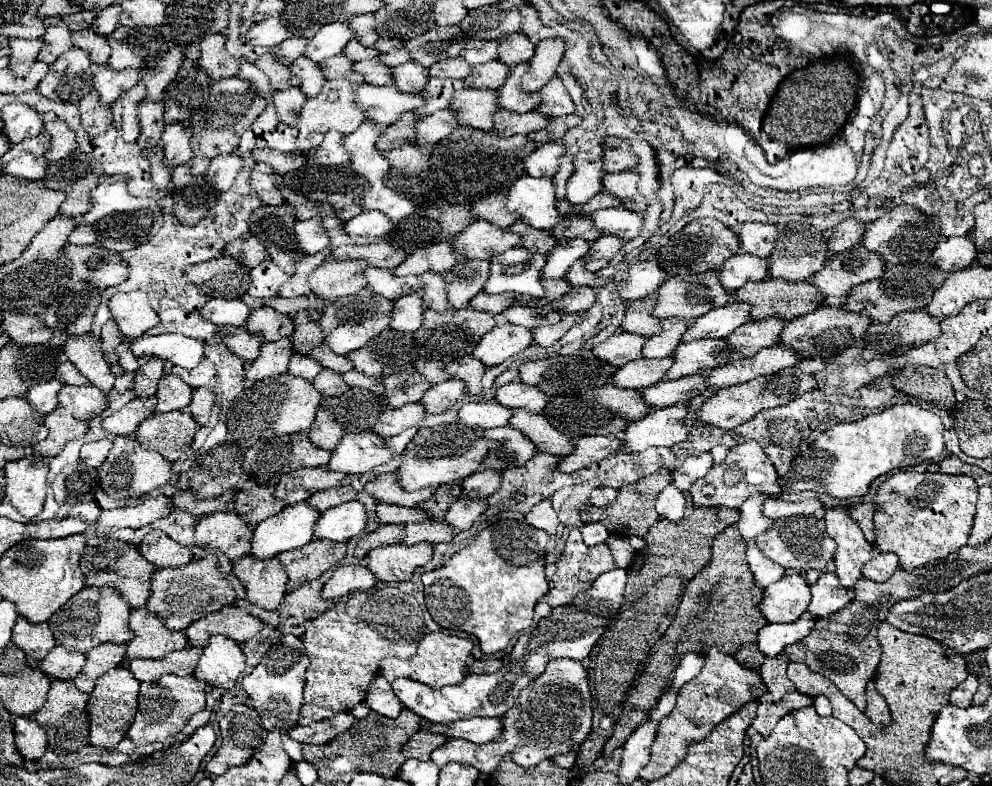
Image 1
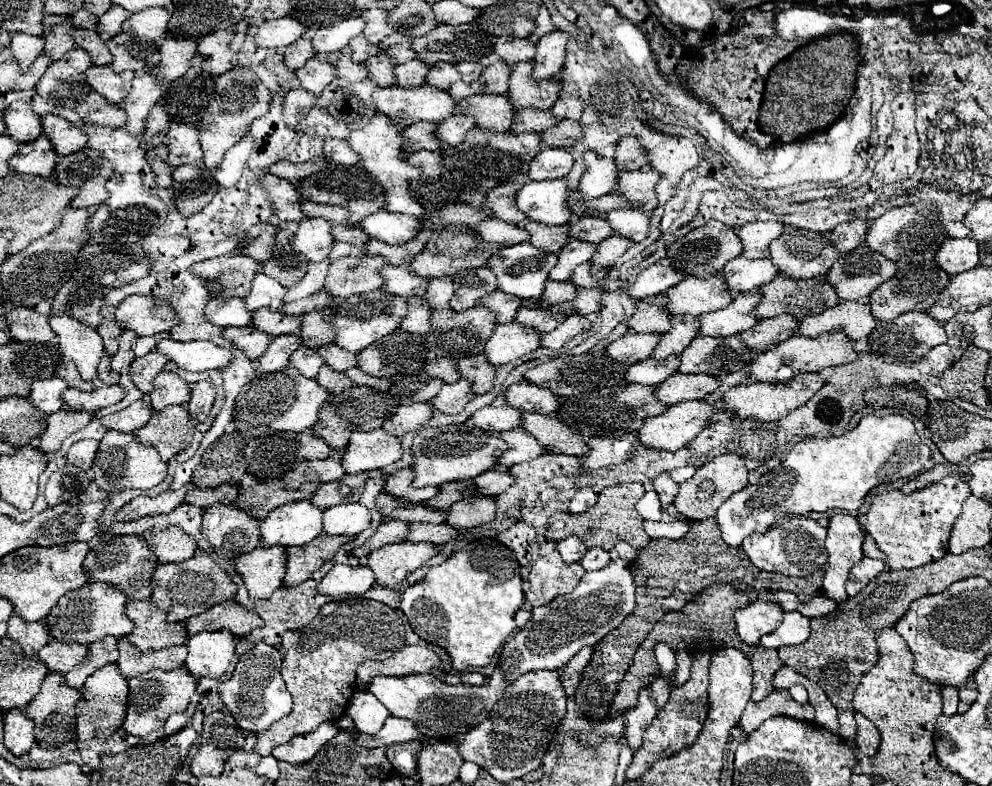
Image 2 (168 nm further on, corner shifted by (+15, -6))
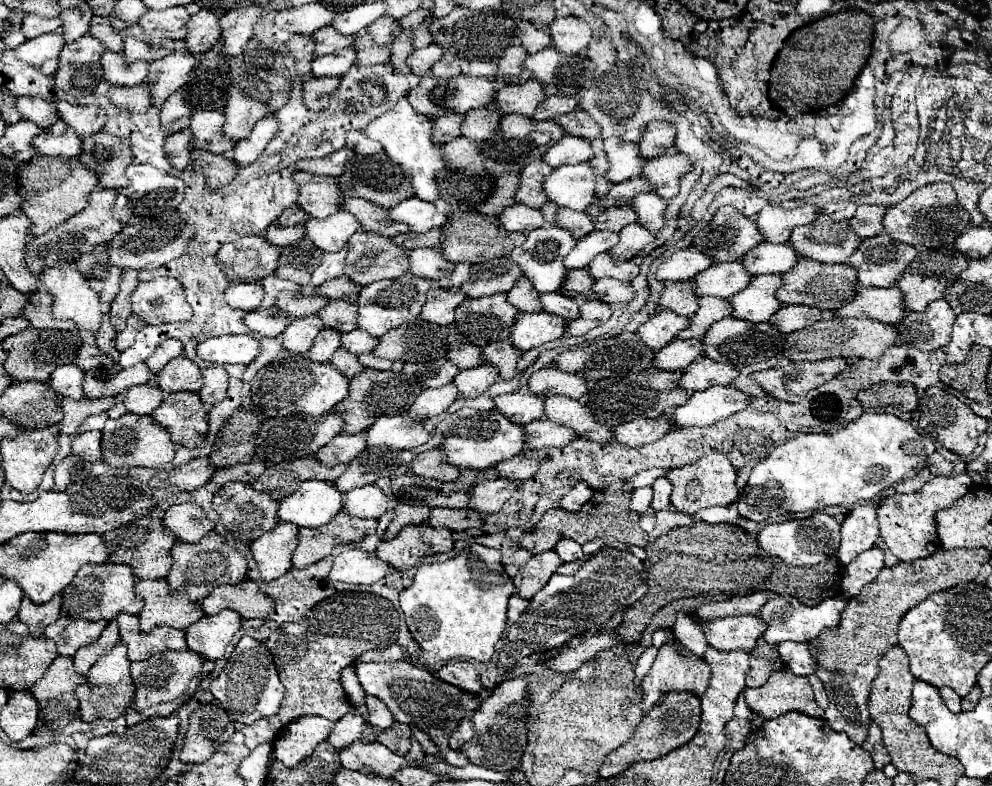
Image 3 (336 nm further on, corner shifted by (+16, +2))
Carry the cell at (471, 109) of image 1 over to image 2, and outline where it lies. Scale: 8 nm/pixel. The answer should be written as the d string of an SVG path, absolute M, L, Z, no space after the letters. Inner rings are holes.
M467 96L457 102L461 114L469 114L477 120L481 130L489 132L507 132L513 120L513 106L507 96Z

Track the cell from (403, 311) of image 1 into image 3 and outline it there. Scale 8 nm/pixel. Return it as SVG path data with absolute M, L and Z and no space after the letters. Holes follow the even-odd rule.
M434 288L428 292L428 300L422 308L422 318L434 324L452 324L454 310L466 300L460 288Z

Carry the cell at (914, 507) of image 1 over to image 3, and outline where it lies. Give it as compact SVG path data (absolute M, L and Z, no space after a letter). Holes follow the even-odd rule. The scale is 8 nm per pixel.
M958 474L954 478L938 476L930 480L916 494L894 494L886 498L884 504L878 506L878 520L880 520L880 536L884 538L890 552L902 562L914 562L936 552L940 548L940 538L936 536L934 514L940 508L948 508L954 500L964 496L970 486L972 480L968 478L968 474Z

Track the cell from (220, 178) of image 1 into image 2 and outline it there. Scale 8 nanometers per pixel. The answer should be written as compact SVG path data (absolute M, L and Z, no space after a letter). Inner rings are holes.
M245 136L239 144L235 144L229 152L225 152L221 164L215 168L213 178L217 180L219 188L229 188L241 178L241 170L251 154L251 138Z

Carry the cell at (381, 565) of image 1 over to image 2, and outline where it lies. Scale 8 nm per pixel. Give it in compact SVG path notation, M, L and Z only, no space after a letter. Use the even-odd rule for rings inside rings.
M399 542L383 546L381 550L373 550L367 556L367 566L375 572L377 584L399 588L413 570L425 566L435 554L437 550L429 542Z

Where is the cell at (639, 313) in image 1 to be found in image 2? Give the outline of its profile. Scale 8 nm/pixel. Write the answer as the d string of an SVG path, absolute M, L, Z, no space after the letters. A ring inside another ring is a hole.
M657 294L657 296L639 300L633 316L627 320L627 328L631 332L641 332L641 334L657 332L657 336L669 332L671 316L661 310L665 306L665 302L667 302L665 294Z

